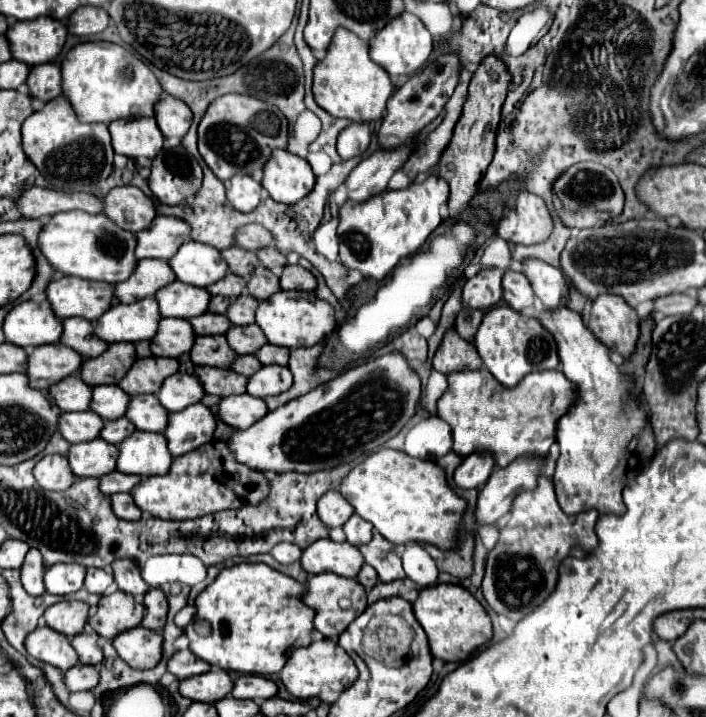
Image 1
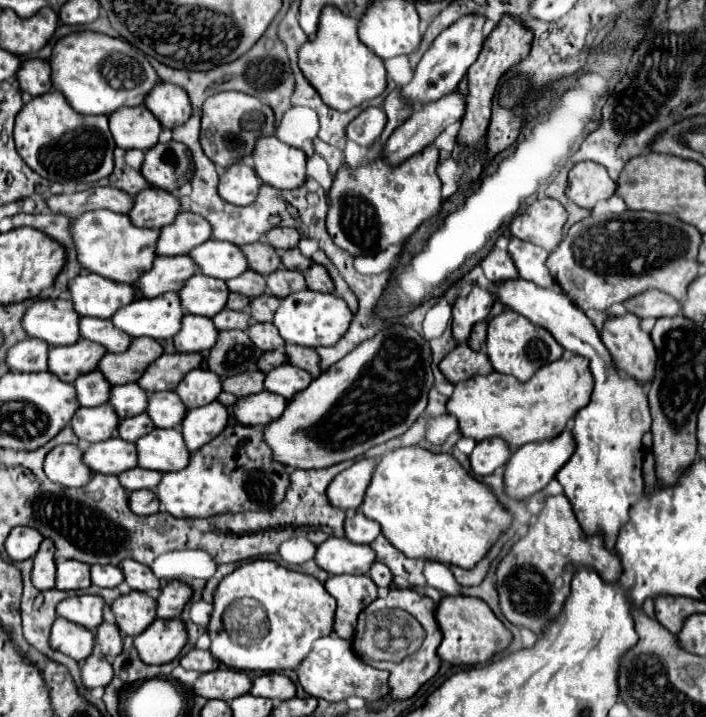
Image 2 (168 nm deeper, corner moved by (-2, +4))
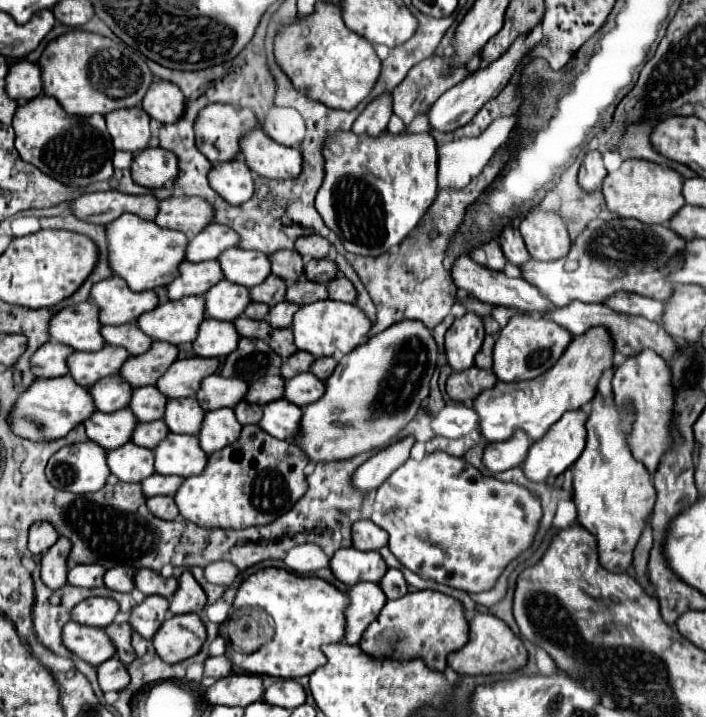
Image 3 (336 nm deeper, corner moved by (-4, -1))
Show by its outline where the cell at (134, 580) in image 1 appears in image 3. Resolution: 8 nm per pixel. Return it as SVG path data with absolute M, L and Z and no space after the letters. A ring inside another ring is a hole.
M139 569L135 577L135 587L145 595L161 595L173 597L177 589L177 577L163 577L153 569Z

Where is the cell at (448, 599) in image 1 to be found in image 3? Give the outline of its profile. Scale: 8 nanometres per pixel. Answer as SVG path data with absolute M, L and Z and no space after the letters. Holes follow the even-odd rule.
M479 613L469 621L469 627L471 627L469 643L447 657L447 665L455 669L459 675L497 675L497 673L513 673L525 667L527 651L525 647L521 649L523 641L501 619L489 613Z

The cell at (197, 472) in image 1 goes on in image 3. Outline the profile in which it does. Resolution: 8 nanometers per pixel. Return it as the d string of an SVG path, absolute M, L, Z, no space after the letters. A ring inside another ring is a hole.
M245 425L239 441L209 455L209 465L205 473L185 479L185 485L181 485L181 489L175 493L175 503L179 507L179 513L199 527L247 529L255 525L267 525L283 513L287 513L301 499L301 495L305 495L307 479L303 469L307 463L309 457L305 457L303 449L293 441L275 439L269 433L265 433L259 425Z

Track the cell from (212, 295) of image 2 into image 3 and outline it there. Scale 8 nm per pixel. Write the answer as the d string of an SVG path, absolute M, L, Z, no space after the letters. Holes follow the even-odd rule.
M227 279L219 281L205 297L205 313L219 321L233 321L237 319L245 307L251 303L249 289Z

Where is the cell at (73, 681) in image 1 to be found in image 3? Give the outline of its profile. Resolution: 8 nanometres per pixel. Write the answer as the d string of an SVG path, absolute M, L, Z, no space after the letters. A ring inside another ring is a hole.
M117 657L101 663L97 667L97 675L99 675L99 685L105 693L107 691L123 691L131 681L127 667L121 665L121 661Z

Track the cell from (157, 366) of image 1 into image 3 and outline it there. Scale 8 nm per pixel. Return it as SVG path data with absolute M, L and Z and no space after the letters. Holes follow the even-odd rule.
M189 357L177 359L163 377L159 377L157 387L169 399L173 397L193 397L201 381L219 371L219 359L203 359L203 357Z

